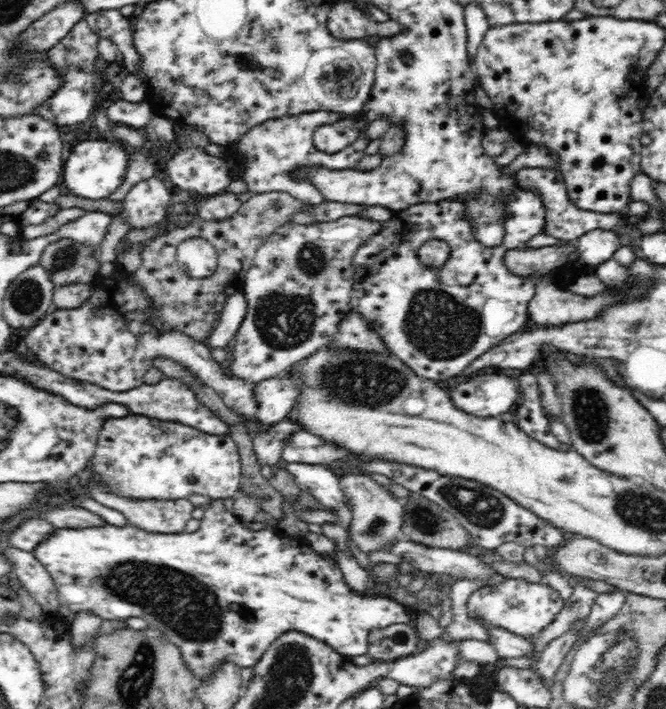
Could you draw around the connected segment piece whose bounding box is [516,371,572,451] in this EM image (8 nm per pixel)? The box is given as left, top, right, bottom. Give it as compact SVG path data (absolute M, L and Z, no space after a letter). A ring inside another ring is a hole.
M523 371L518 374L517 382L522 391L522 404L516 414L516 425L546 446L565 451L572 449L570 444L560 442L550 430L548 416L543 412L537 376Z

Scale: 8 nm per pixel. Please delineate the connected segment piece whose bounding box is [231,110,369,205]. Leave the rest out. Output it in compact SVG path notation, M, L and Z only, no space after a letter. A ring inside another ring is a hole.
M317 110L264 121L262 125L251 129L249 133L234 141L231 146L244 163L244 174L240 174L240 178L246 182L248 191L253 194L282 191L307 205L313 205L323 200L322 193L318 191L315 183L298 179L292 175L292 172L298 170L300 166L316 166L320 169L330 170L354 169L358 161L365 155L366 146L369 143L365 134L368 125L368 119L358 113L344 115L339 111ZM344 119L355 121L356 127L360 130L360 136L341 151L328 154L318 150L313 143L314 130L317 130L318 126Z

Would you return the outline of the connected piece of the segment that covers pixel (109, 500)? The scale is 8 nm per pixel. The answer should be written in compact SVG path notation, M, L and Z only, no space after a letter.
M94 480L88 482L92 498L104 506L122 511L132 526L154 533L181 532L192 518L194 505L189 499L132 499L100 488Z

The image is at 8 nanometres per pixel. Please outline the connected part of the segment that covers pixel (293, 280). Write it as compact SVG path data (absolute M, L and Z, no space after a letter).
M342 217L332 222L313 222L296 224L288 221L258 248L251 265L244 273L240 291L247 302L246 316L242 326L236 331L236 346L232 360L224 364L229 377L235 380L257 383L266 379L280 377L300 359L307 358L318 349L329 348L340 336L340 322L346 312L352 309L351 292L352 264L355 251L367 241L382 222L364 221L354 217Z

